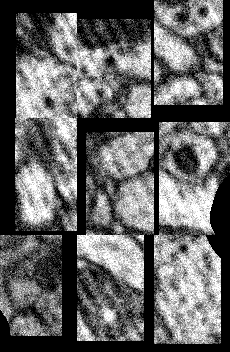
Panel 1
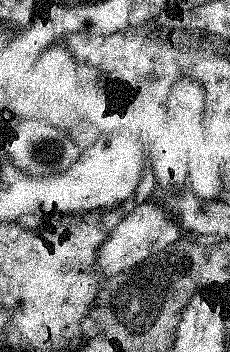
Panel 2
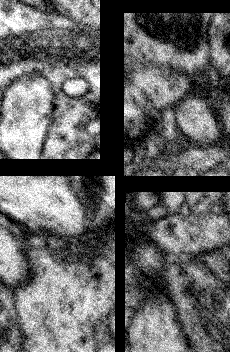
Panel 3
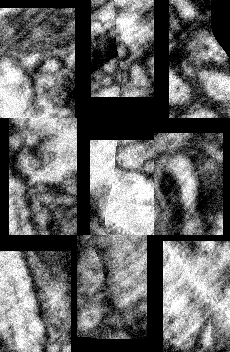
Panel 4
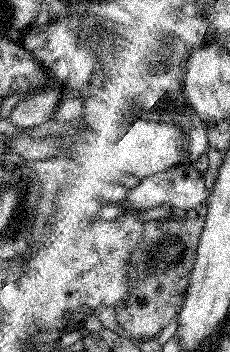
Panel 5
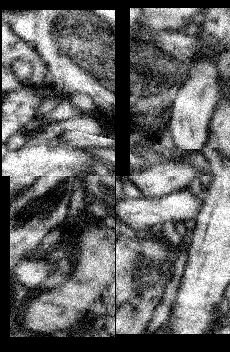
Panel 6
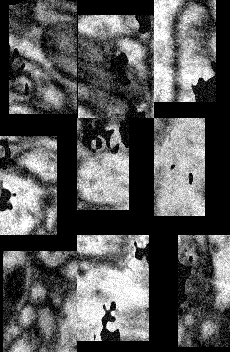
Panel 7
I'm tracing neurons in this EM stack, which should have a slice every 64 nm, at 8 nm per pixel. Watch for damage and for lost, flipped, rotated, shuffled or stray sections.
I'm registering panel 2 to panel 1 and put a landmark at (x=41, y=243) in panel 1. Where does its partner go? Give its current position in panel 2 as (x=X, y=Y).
(x=184, y=240)

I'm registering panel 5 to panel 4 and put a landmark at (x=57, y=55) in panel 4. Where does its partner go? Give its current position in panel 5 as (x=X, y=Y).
(x=145, y=79)

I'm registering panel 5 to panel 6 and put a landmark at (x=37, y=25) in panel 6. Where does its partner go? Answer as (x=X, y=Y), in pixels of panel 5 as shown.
(x=45, y=34)

